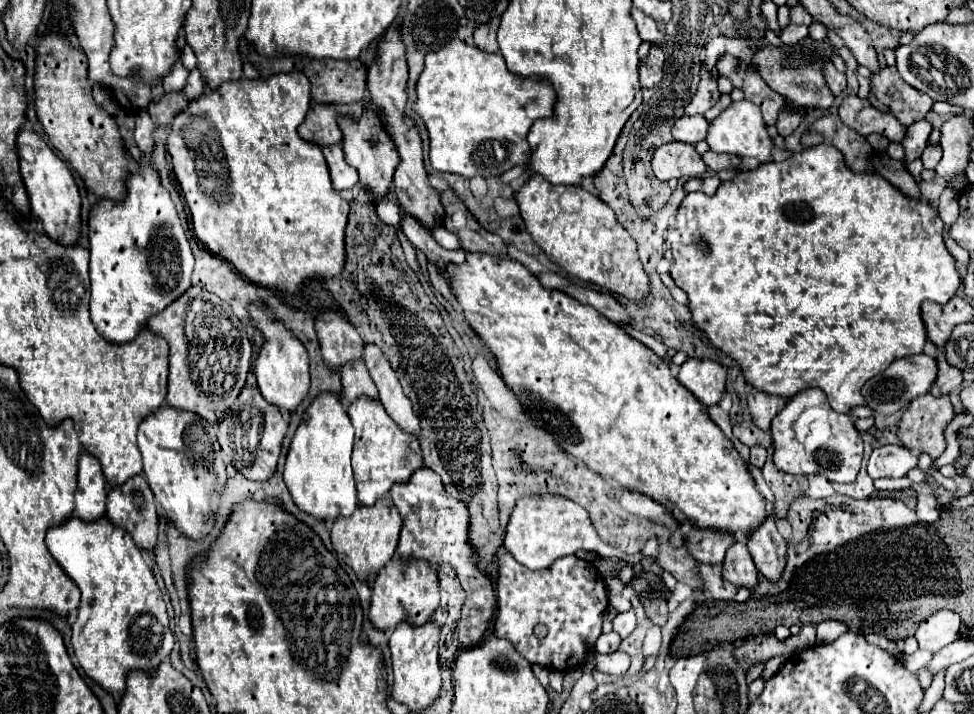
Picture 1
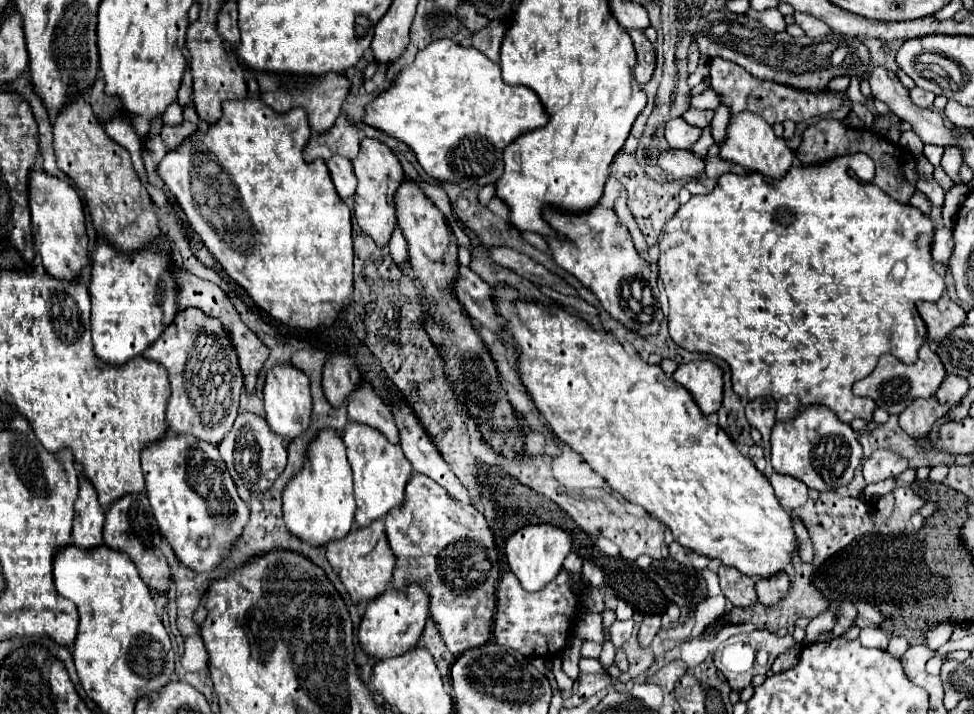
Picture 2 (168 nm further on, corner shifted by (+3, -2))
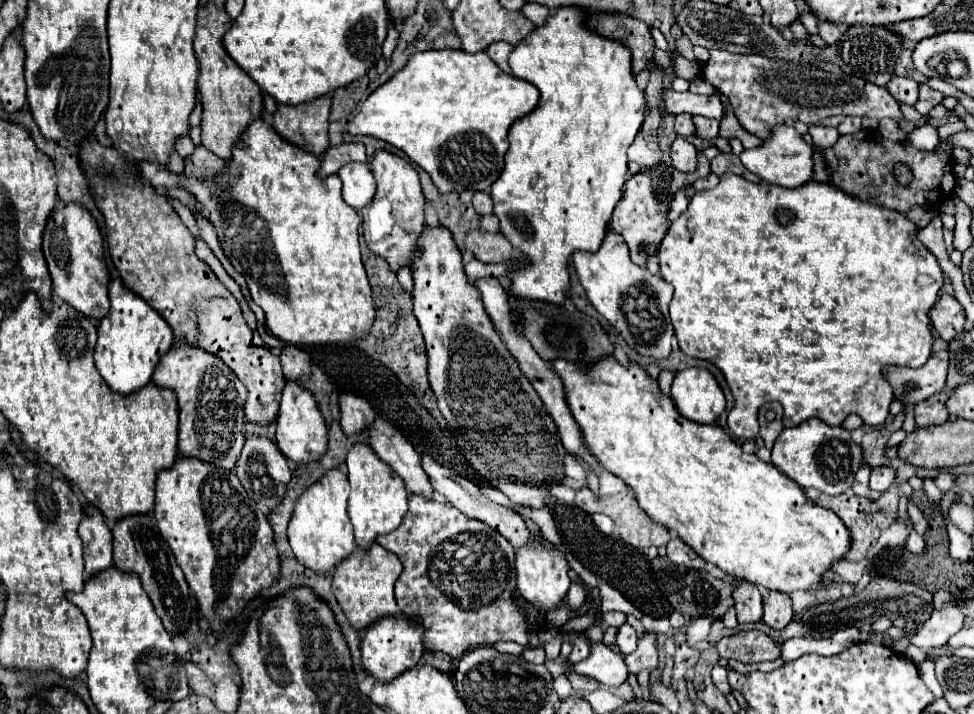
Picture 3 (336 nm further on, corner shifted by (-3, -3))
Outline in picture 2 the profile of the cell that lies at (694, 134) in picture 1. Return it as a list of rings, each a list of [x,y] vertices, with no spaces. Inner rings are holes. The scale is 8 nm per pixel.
[[[683,117],[671,119],[665,127],[665,139],[669,141],[671,147],[677,149],[691,149],[691,145],[699,141],[701,133],[703,133],[701,129],[693,129]]]

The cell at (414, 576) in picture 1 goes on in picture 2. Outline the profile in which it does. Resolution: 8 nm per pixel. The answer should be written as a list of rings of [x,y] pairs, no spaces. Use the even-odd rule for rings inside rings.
[[[407,585],[405,589],[389,587],[383,595],[369,601],[367,605],[367,611],[357,633],[361,649],[369,657],[375,657],[377,661],[403,655],[419,643],[427,619],[429,619],[429,595],[423,589],[419,589],[419,585]]]

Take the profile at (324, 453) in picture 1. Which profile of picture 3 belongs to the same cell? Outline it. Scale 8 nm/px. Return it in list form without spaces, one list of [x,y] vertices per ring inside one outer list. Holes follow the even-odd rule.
[[[341,468],[327,470],[315,486],[309,486],[295,504],[289,522],[289,544],[301,564],[315,572],[333,570],[345,556],[355,550],[355,536],[351,530],[351,520],[347,518],[347,498],[349,498],[347,474]]]

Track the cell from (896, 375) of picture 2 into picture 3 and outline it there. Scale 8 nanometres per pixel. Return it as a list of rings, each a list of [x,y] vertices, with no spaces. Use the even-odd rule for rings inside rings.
[[[943,352],[931,354],[925,366],[921,368],[903,368],[903,366],[887,366],[883,368],[883,376],[893,388],[893,396],[903,404],[919,404],[945,388],[949,368],[949,356]]]

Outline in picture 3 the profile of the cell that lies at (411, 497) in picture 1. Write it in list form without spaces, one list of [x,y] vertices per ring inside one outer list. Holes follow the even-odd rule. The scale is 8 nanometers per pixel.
[[[411,494],[407,518],[403,518],[395,532],[381,534],[377,542],[389,552],[397,554],[403,562],[403,572],[395,584],[395,598],[403,614],[413,616],[423,624],[423,644],[427,650],[441,650],[453,658],[461,658],[467,650],[491,646],[499,640],[527,644],[529,634],[525,628],[525,618],[515,600],[515,550],[487,524],[467,518],[457,508],[445,508],[435,498],[419,498],[417,494]]]

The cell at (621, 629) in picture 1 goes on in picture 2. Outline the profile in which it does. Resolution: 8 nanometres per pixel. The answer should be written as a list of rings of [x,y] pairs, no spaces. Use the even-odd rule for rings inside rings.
[[[615,621],[609,629],[613,645],[617,649],[621,649],[627,643],[627,639],[631,637],[631,631],[633,631],[633,621]]]

